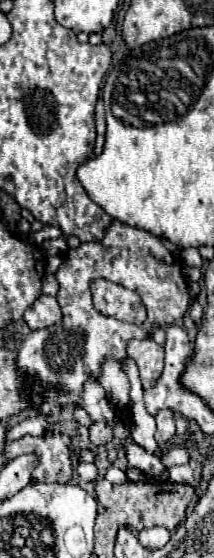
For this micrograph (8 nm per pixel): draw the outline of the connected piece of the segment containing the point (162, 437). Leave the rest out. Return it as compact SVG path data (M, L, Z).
M161 409L155 415L155 421L157 421L157 433L155 433L157 443L167 443L175 435L175 411Z

